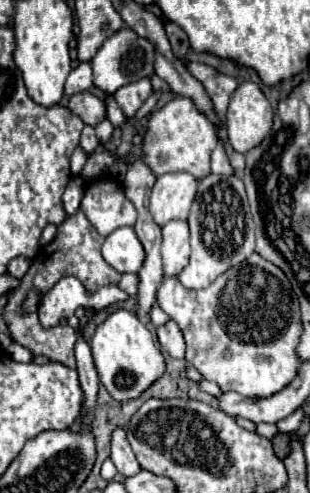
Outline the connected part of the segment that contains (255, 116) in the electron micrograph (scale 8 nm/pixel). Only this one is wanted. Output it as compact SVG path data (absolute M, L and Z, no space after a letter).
M253 81L241 83L227 109L227 137L237 153L257 147L273 125L273 109Z

